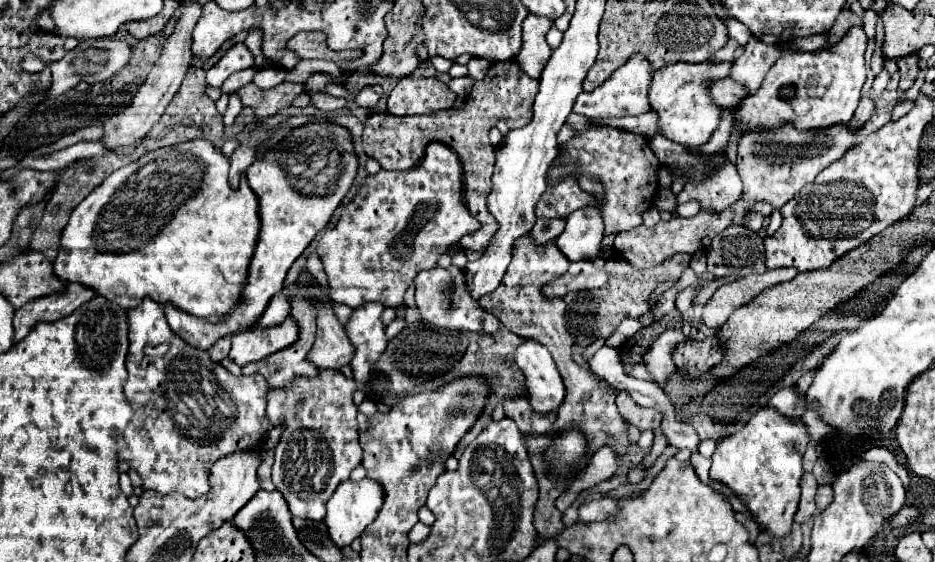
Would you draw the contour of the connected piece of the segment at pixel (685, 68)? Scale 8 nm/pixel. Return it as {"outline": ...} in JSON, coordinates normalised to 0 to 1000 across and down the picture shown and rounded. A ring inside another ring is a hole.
{"outline":[[[765,100],[748,110],[748,114],[735,114],[735,110],[722,110],[718,117],[711,117],[711,121],[705,121],[698,128],[698,139],[696,139],[696,160],[694,160],[694,185],[696,185],[696,196],[705,203],[705,214],[703,214],[703,235],[701,238],[707,238],[707,242],[713,242],[716,249],[724,253],[724,256],[730,256],[730,260],[737,260],[737,263],[750,263],[752,256],[756,256],[756,249],[760,246],[760,238],[765,235],[765,228],[769,224],[769,206],[771,206],[771,189],[767,189],[760,171],[758,171],[758,153],[767,142],[773,142],[780,135],[782,128],[782,114],[784,107],[780,110],[773,110],[773,107],[767,107]]]}

